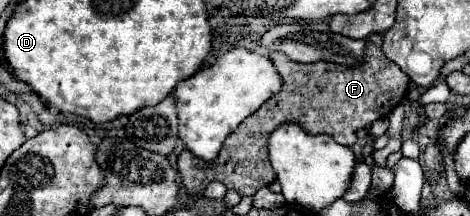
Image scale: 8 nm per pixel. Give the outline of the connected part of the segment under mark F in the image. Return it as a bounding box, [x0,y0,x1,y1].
[178,33,410,195]

